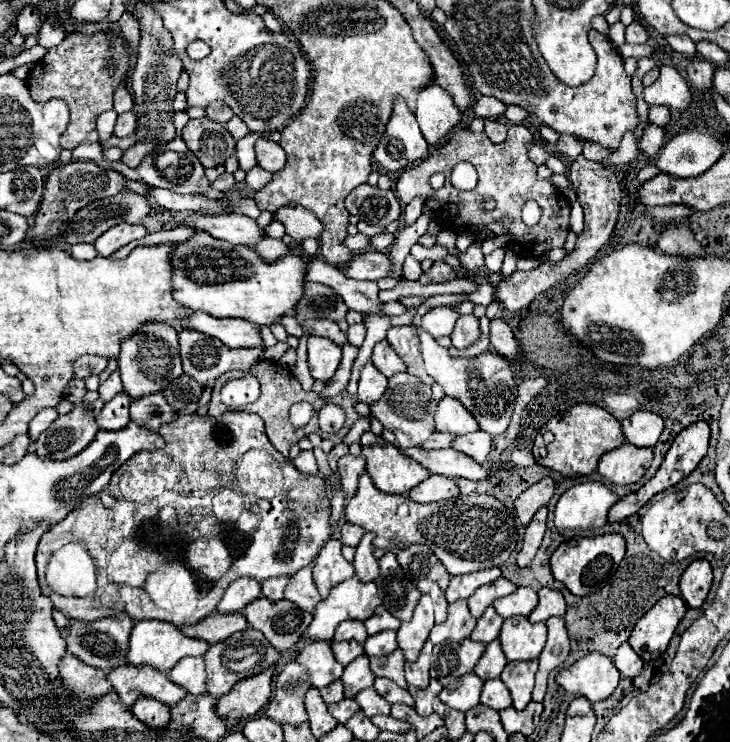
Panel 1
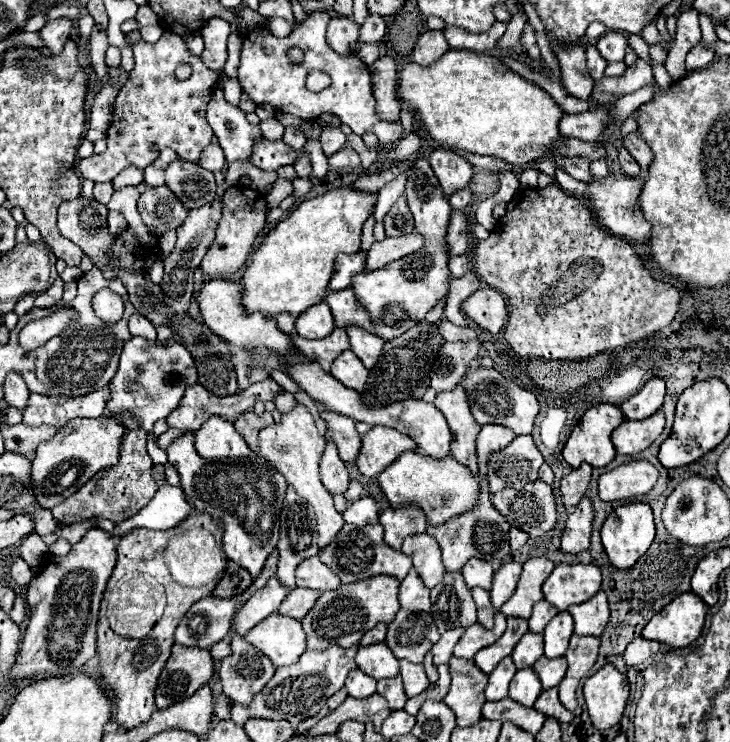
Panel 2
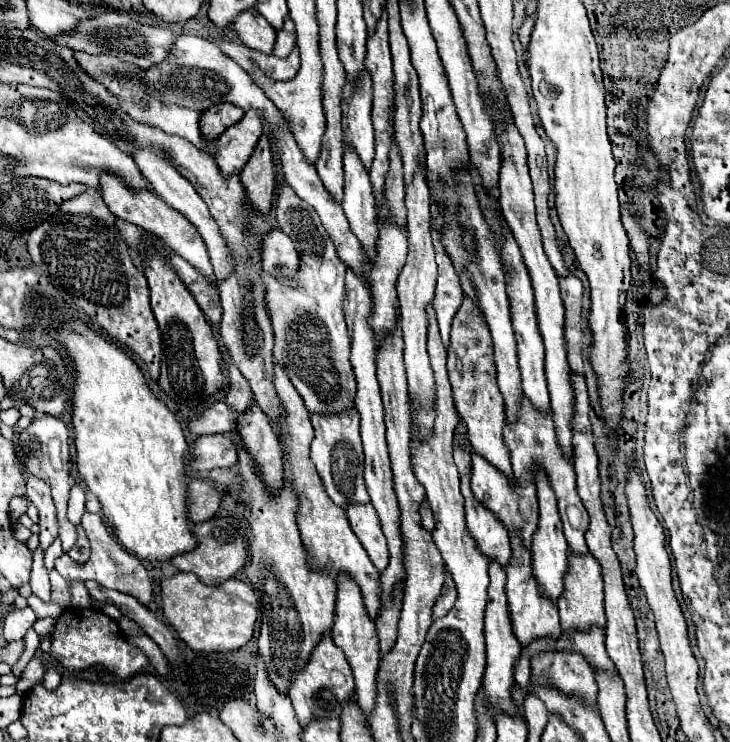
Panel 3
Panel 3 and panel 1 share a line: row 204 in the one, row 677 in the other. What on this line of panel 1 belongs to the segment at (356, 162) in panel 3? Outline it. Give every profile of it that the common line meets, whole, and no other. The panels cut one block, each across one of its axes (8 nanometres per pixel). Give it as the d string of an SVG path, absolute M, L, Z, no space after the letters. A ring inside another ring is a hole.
M368 656L356 658L356 662L350 662L344 668L344 674L342 674L344 696L346 698L354 698L360 690L372 688L374 686L374 680L376 680L376 676L372 674L372 670L368 666Z

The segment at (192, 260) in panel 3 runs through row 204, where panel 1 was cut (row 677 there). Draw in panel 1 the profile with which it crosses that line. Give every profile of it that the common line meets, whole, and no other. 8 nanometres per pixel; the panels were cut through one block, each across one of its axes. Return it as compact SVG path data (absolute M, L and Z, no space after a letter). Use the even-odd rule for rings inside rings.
M120 666L108 674L114 690L120 694L126 708L130 708L136 698L150 696L164 704L178 704L188 692L176 686L164 672L152 670L152 666Z

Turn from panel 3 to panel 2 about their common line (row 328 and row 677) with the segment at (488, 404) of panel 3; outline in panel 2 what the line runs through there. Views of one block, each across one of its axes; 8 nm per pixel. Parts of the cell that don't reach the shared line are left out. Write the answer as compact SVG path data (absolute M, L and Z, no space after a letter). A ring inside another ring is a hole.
M452 658L448 662L452 686L444 702L454 710L458 726L472 726L480 720L480 708L484 704L484 686L488 676L472 662L464 658Z

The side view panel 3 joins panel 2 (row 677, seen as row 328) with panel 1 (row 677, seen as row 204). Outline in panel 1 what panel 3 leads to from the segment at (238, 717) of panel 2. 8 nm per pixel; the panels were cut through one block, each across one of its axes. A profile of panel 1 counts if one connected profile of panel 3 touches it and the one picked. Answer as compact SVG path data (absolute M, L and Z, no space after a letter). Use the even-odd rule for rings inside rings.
M288 662L282 672L276 676L276 684L266 706L266 718L280 724L304 724L308 714L304 710L304 694L314 688L308 682L308 670L298 662Z

